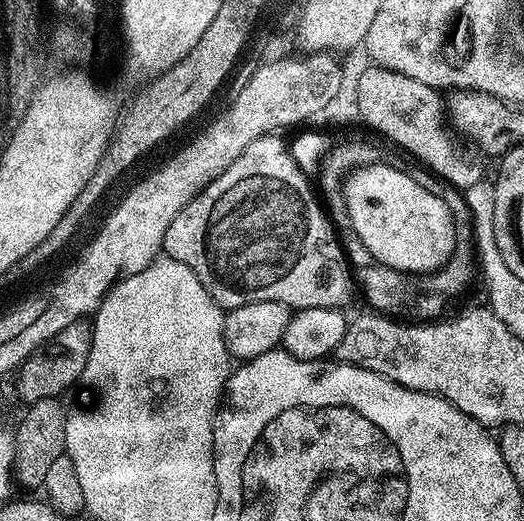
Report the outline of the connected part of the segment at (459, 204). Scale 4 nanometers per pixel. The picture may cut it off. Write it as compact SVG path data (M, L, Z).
M458 190L453 198L441 198L447 204L447 212L457 218L465 218L465 254L461 250L453 250L451 256L438 270L426 274L408 274L405 270L396 270L390 266L374 264L358 269L355 274L359 290L365 293L365 302L370 311L384 314L394 320L416 320L428 324L440 319L441 314L469 285L475 282L475 247L473 245L473 217L471 208L467 208L464 193Z

